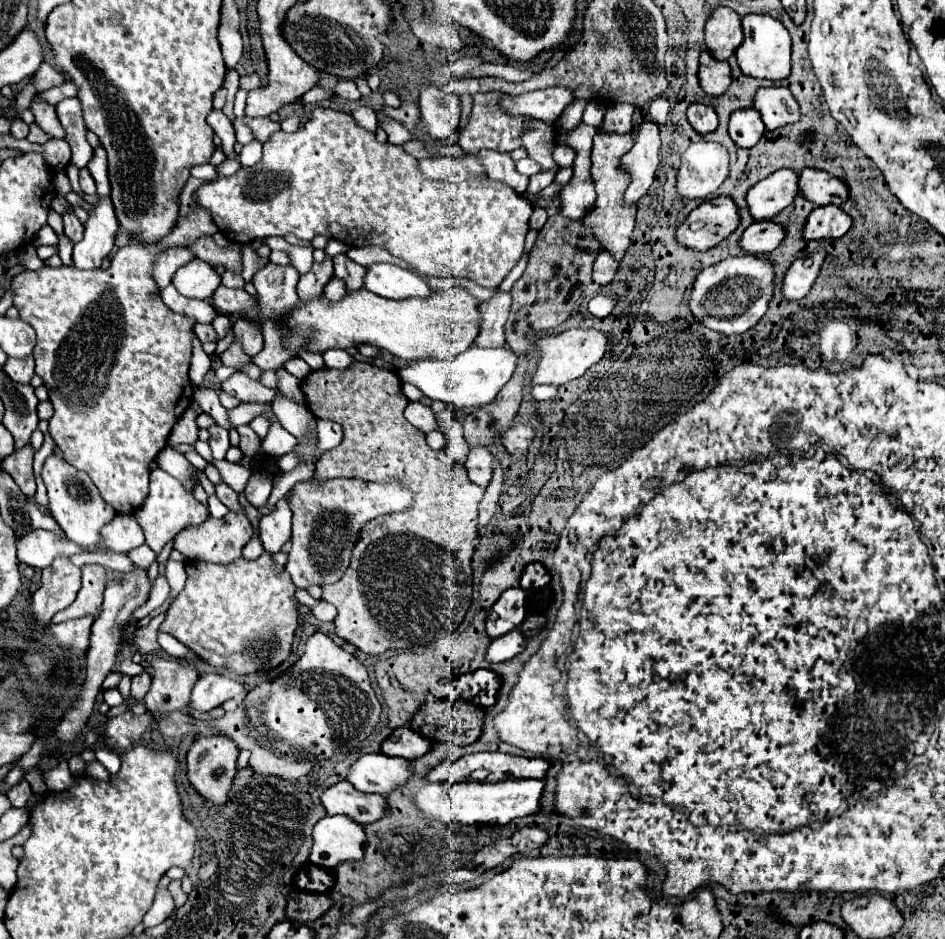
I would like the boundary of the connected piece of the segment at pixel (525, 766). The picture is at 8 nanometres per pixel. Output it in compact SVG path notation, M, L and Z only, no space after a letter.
M479 752L459 758L457 762L443 762L429 772L431 782L499 782L499 780L521 780L521 778L545 778L549 770L549 760L545 758L523 758L501 752Z

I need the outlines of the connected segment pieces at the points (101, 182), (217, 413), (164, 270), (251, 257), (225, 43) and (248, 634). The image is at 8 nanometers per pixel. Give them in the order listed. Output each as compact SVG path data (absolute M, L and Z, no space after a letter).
M97 148L91 160L91 166L87 166L91 176L97 182L97 194L99 196L109 196L111 186L109 186L109 176L107 176L107 154L103 148Z
M195 388L193 402L195 402L205 414L209 414L219 426L223 426L223 428L227 428L227 430L231 428L231 426L229 426L229 420L227 420L227 410L221 408L215 390L211 390L211 388Z
M171 248L163 254L157 256L157 264L155 264L155 282L165 288L167 284L171 284L173 272L185 264L189 264L195 258L195 254L189 248Z
M249 244L243 246L243 280L245 280L245 282L251 282L253 274L255 274L259 268L263 268L265 264L267 264L267 262L261 262L261 260L257 258L253 246L249 246Z
M221 22L219 24L219 42L221 42L221 50L223 50L223 58L225 58L227 68L233 68L243 54L241 34L235 28L231 28L229 24Z
M269 554L255 560L239 558L231 564L187 562L187 584L169 606L161 632L171 634L207 664L239 676L269 672L289 658L299 624L295 584L285 570L277 570Z

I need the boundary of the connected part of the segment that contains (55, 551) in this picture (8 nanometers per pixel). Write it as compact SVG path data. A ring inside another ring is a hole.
M31 530L25 536L17 538L17 558L21 564L31 568L47 568L55 556L73 556L83 548L75 542L61 542L51 532Z

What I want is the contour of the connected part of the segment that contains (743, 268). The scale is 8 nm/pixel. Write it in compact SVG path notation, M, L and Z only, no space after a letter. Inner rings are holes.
M755 256L725 258L715 266L705 268L695 284L689 298L689 308L693 316L707 328L719 334L743 334L753 328L767 312L775 288L775 268L769 260Z

